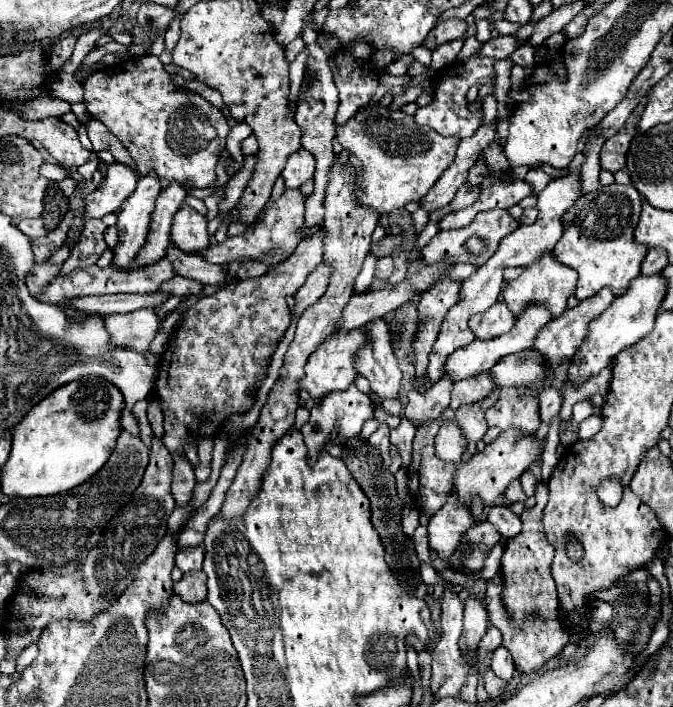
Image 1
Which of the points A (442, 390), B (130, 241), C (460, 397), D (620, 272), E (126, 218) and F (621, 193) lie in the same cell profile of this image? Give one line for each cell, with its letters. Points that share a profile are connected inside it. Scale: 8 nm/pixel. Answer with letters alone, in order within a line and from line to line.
A
B E
C
D F

